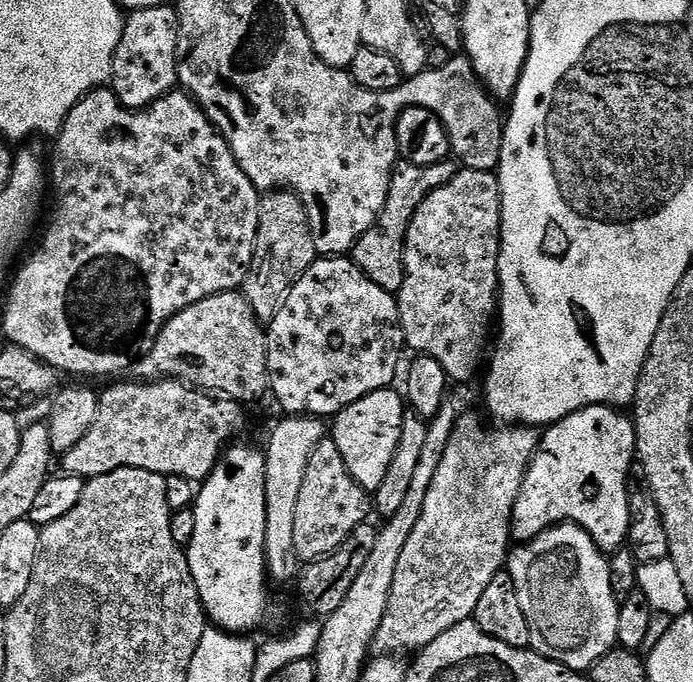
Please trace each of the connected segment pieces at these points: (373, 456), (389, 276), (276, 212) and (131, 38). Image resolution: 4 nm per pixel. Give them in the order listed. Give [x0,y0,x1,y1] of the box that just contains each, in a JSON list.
[[330,387,405,494],[350,159,457,294],[242,190,318,322],[110,3,180,108]]

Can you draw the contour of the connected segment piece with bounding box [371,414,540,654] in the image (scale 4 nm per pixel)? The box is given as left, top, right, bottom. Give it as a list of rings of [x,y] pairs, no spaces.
[[[472,415],[461,416],[454,426],[450,446],[446,446],[438,474],[434,474],[434,482],[430,482],[422,514],[406,546],[402,546],[402,555],[398,557],[398,566],[394,569],[394,582],[390,586],[390,602],[386,602],[382,626],[378,626],[376,640],[371,646],[373,653],[419,653],[421,648],[434,642],[438,634],[446,634],[450,626],[473,619],[478,598],[482,598],[486,586],[490,586],[492,579],[502,571],[510,555],[512,507],[522,490],[532,457],[540,446],[540,436],[532,426],[484,428],[483,422]]]

